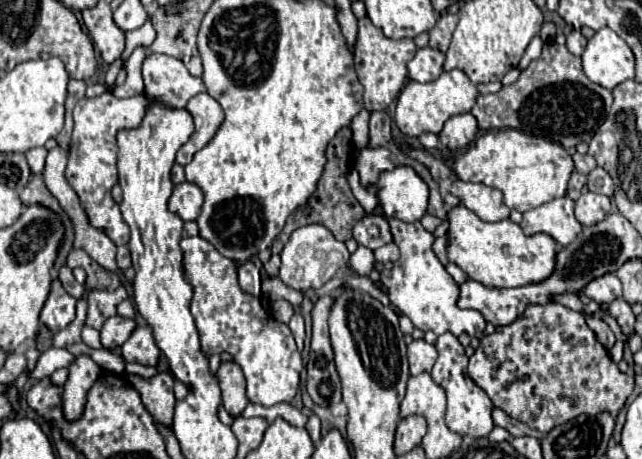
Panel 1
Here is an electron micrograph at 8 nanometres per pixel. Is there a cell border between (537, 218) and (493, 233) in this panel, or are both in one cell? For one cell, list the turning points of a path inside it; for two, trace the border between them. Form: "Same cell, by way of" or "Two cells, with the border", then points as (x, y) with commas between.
Two cells, with the border (520, 224), (526, 235), (549, 234), (550, 237), (554, 238), (554, 241), (557, 241), (559, 248)

